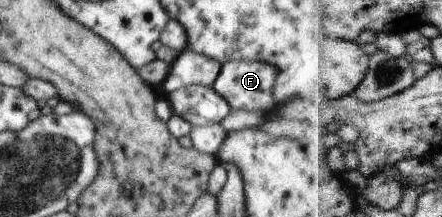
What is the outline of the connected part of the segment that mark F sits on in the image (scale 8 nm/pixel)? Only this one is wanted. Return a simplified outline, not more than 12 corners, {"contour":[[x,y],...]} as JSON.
{"contour":[[227,61],[213,89],[231,110],[273,113],[277,67]]}

